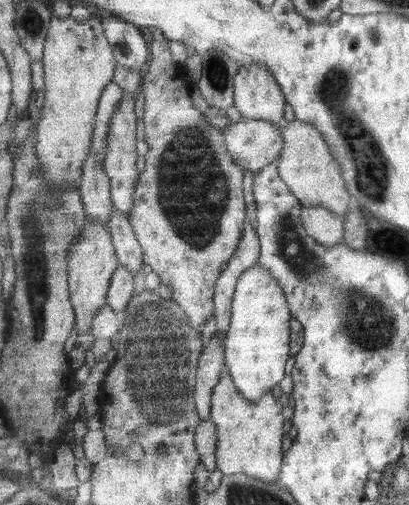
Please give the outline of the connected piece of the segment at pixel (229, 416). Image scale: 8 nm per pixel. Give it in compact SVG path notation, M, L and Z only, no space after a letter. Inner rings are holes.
M226 367L221 383L215 388L213 394L212 420L216 425L219 439L218 469L225 475L238 475L246 473L254 479L266 483L278 483L282 475L285 456L284 451L284 406L279 399L267 394L259 403L250 402L238 390L229 368Z

